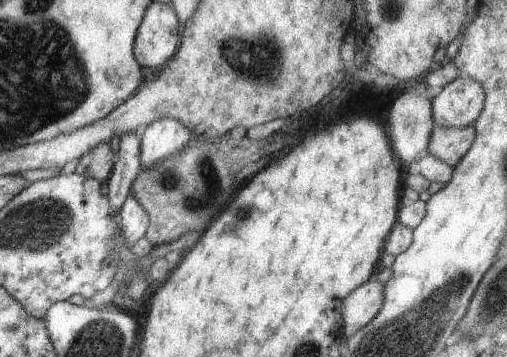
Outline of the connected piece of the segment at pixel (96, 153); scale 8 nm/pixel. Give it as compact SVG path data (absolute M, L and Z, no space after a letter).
M101 142L81 157L79 163L75 166L76 172L97 178L103 184L113 170L116 161L115 155L109 142Z

